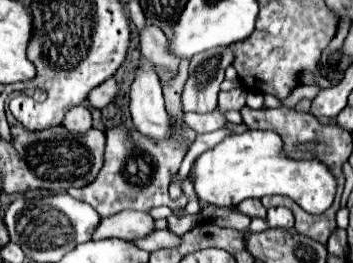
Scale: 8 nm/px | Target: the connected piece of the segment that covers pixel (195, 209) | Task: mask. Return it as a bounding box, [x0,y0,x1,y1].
[181,178,201,215]

